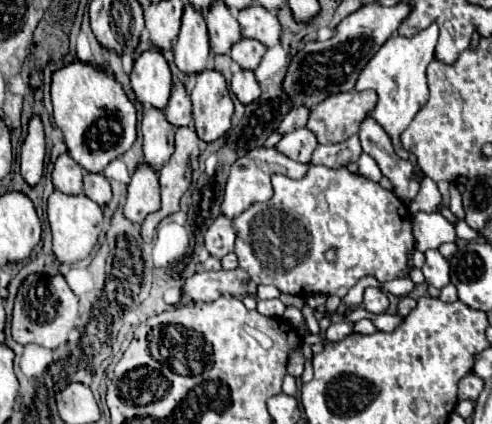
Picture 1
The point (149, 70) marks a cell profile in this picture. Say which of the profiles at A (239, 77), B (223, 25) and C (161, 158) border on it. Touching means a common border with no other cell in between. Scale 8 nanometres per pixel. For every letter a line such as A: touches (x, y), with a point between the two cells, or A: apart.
A: apart
B: apart
C: touches (154, 107)

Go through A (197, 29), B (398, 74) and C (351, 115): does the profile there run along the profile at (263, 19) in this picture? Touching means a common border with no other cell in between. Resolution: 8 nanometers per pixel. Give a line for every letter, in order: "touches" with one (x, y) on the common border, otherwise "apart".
A: apart
B: apart
C: apart

